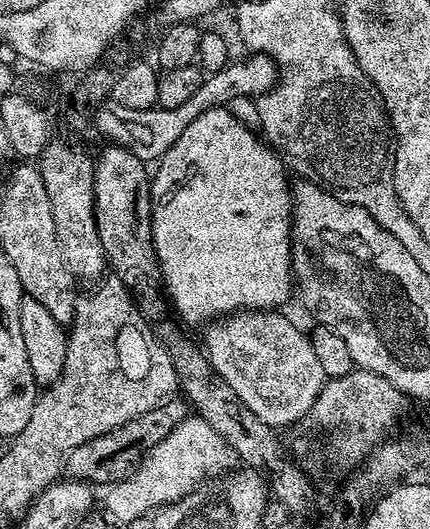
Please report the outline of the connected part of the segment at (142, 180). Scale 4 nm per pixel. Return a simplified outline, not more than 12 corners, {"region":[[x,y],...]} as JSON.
{"region":[[106,144],[94,218],[109,269],[147,323],[168,314],[151,171]]}

